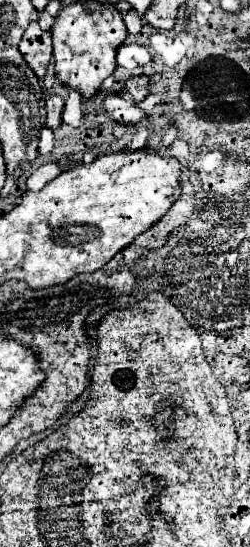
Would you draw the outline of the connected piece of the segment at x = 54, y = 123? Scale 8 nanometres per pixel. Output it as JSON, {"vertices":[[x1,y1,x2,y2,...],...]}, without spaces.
{"vertices":[[52,95,46,99,46,127,50,127,50,129,60,127,62,107,64,107,64,99,60,95]]}

